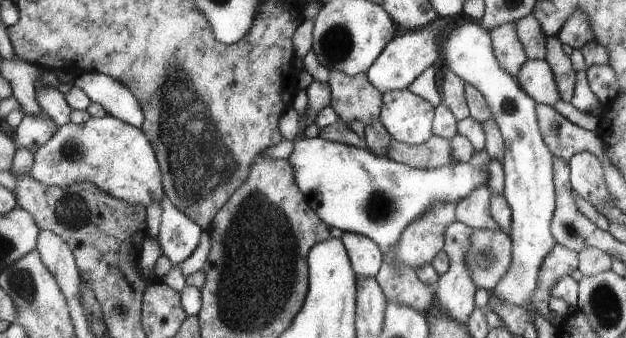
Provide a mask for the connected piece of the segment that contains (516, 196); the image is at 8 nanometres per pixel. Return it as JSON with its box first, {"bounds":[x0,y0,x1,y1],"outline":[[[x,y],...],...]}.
{"bounds":[441,21,557,307],"outline":[[[463,21],[451,27],[441,37],[441,53],[445,57],[447,68],[453,70],[466,84],[481,91],[505,141],[503,195],[507,198],[512,213],[509,233],[512,257],[509,269],[501,273],[503,279],[497,281],[495,287],[488,292],[489,297],[495,297],[509,306],[514,304],[526,307],[532,304],[541,263],[557,244],[551,230],[552,215],[556,209],[553,154],[541,135],[540,123],[537,123],[536,101],[524,92],[513,75],[501,67],[496,51],[492,49],[492,34],[483,24]]]}

